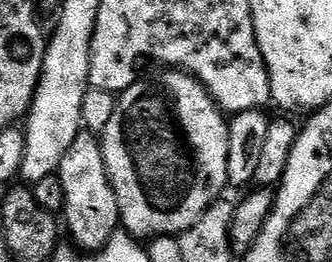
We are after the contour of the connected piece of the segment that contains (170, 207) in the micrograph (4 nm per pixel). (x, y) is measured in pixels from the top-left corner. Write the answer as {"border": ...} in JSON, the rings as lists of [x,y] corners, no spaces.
{"border":[[[163,71],[160,77],[148,76],[141,79],[133,87],[129,87],[125,92],[118,94],[113,119],[109,119],[109,127],[101,135],[103,154],[105,155],[105,167],[107,177],[111,181],[113,191],[117,195],[117,207],[119,208],[119,219],[122,228],[136,239],[150,239],[153,237],[174,237],[184,233],[211,204],[220,200],[224,196],[223,188],[228,188],[229,182],[229,121],[222,109],[215,104],[211,98],[211,92],[200,83],[198,79],[189,73],[182,71]]]}

